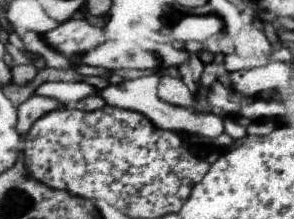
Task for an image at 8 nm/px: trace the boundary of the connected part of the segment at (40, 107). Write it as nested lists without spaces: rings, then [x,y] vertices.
[[[30,97],[28,101],[24,101],[18,107],[18,133],[26,135],[28,129],[34,125],[34,121],[38,121],[40,117],[44,117],[46,113],[54,111],[54,109],[62,109],[66,105],[58,105],[58,101],[50,101],[50,97]]]

